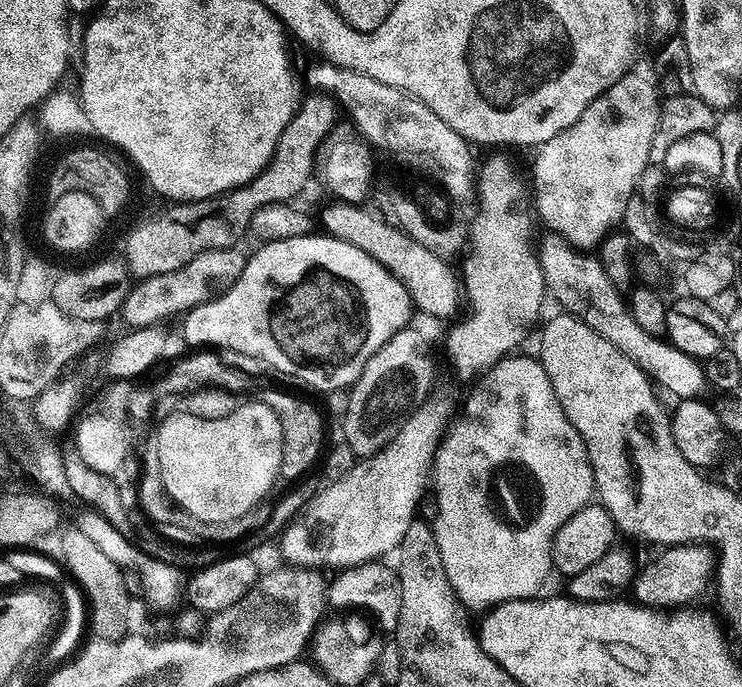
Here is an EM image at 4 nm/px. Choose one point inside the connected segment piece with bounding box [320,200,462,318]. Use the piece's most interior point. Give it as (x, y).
(434, 289)

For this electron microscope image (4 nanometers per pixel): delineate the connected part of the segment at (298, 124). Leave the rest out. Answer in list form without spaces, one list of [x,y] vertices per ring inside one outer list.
[[[325,94],[308,95],[301,99],[294,118],[290,118],[286,130],[282,130],[282,138],[278,138],[272,160],[249,184],[231,188],[228,192],[205,200],[173,203],[164,213],[161,211],[156,220],[146,228],[141,227],[140,232],[135,231],[129,244],[131,255],[126,259],[133,277],[166,274],[170,270],[186,266],[190,258],[206,250],[239,245],[244,231],[247,233],[251,229],[252,219],[254,214],[258,214],[258,210],[262,210],[267,204],[287,204],[294,200],[298,192],[313,179],[316,147],[338,122],[336,100]]]

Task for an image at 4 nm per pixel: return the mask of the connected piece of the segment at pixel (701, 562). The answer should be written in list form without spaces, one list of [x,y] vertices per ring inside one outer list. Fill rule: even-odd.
[[[679,544],[668,546],[657,560],[649,562],[645,568],[637,571],[631,585],[631,599],[636,604],[657,610],[672,610],[677,606],[688,606],[708,588],[708,579],[712,576],[713,553],[699,544]]]

